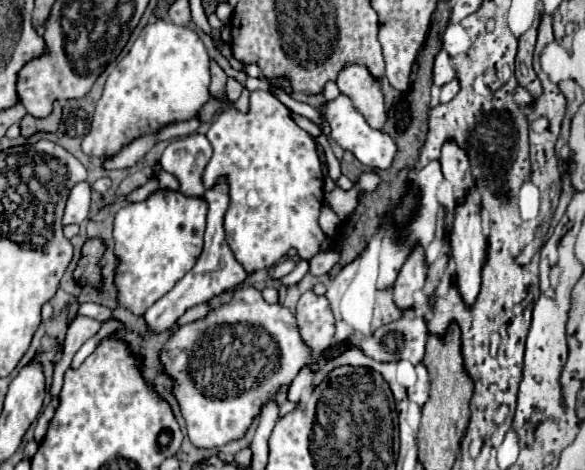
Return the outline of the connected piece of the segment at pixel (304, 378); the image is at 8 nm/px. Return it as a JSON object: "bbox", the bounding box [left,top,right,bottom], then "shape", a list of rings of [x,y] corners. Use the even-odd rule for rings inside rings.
{"bbox":[287,367,313,403],"shape":[[[305,367],[305,369],[293,379],[293,383],[291,383],[291,387],[289,387],[289,393],[287,393],[289,401],[291,401],[291,403],[301,403],[301,401],[305,401],[305,395],[309,393],[309,387],[311,387],[311,381],[313,381],[313,373],[309,371],[309,367]]]}

